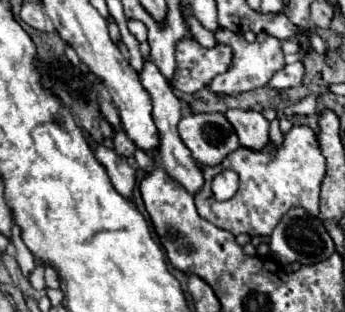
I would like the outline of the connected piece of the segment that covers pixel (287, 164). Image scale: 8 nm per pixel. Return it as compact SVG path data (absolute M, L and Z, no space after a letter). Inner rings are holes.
M293 126L291 132L285 134L285 140L283 140L279 150L271 150L271 146L267 146L263 152L253 152L253 150L247 150L247 148L241 146L239 150L229 154L221 164L217 164L213 168L203 168L203 174L205 174L205 186L195 196L195 206L197 206L199 214L201 214L201 218L213 222L215 226L219 226L223 230L229 230L231 234L247 232L251 236L271 236L277 222L293 206L303 206L309 214L319 214L321 182L325 178L325 156L321 154L321 146L317 146L315 130L311 130L309 126ZM223 170L233 170L233 172L239 174L239 190L235 192L233 198L229 198L225 202L219 202L219 200L213 198L211 182Z

